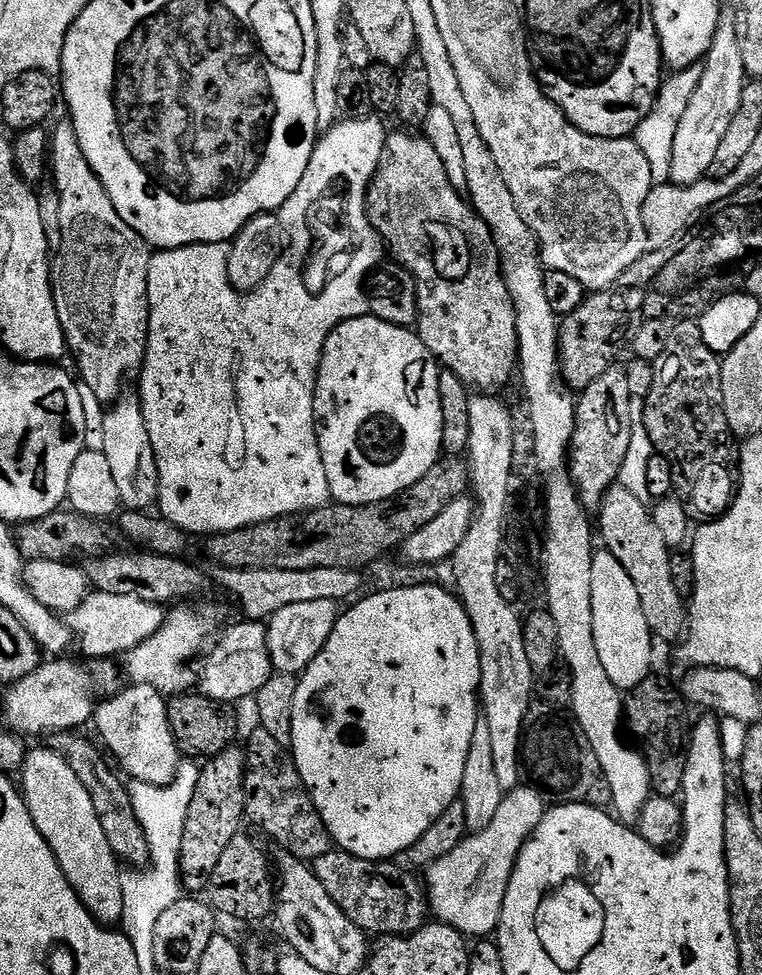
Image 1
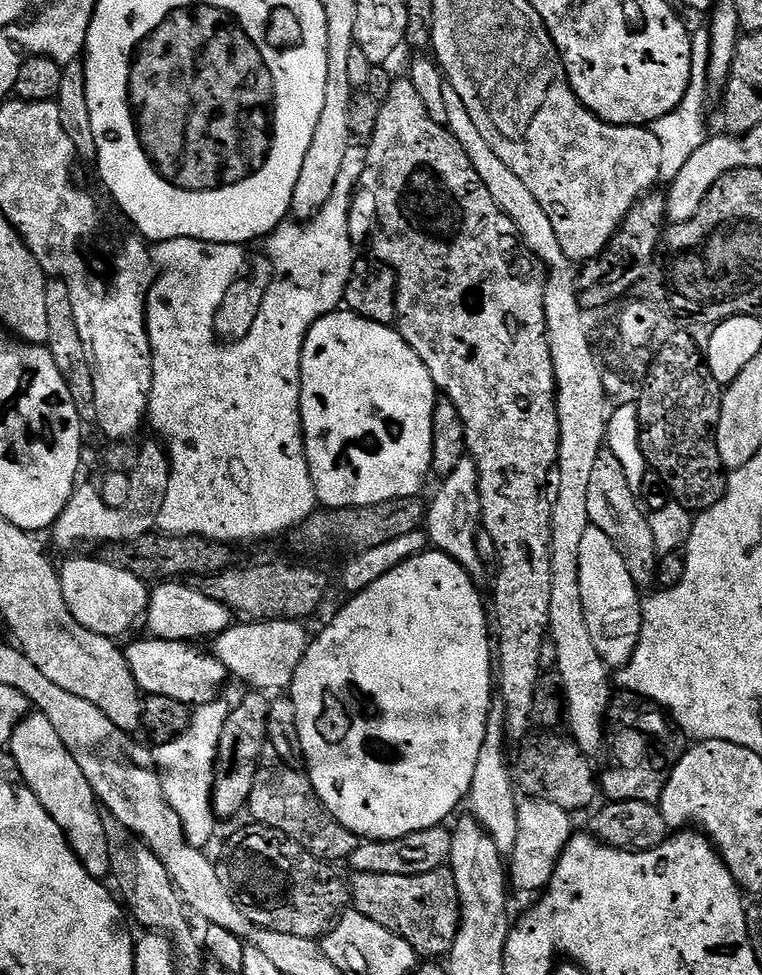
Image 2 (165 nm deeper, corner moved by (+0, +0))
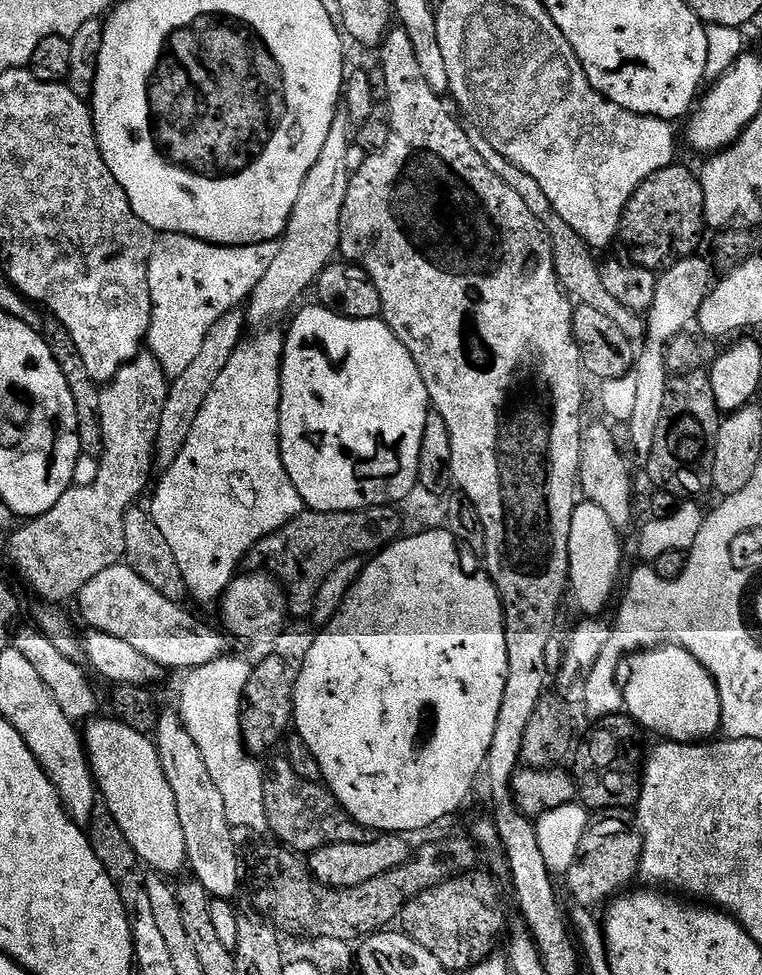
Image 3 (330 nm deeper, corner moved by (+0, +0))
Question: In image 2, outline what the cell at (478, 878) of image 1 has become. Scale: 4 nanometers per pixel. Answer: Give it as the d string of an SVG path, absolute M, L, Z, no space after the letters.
M524 798L517 803L518 840L506 864L506 875L511 887L520 892L543 893L556 869L558 858L568 840L574 835L573 817L554 802Z

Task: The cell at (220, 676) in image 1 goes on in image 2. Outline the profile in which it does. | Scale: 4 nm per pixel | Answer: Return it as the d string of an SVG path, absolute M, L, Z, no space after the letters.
M136 640L124 648L130 674L138 682L141 693L148 696L174 698L189 706L208 704L221 695L224 679L229 679L226 666L211 651L203 652L201 645L187 640Z

